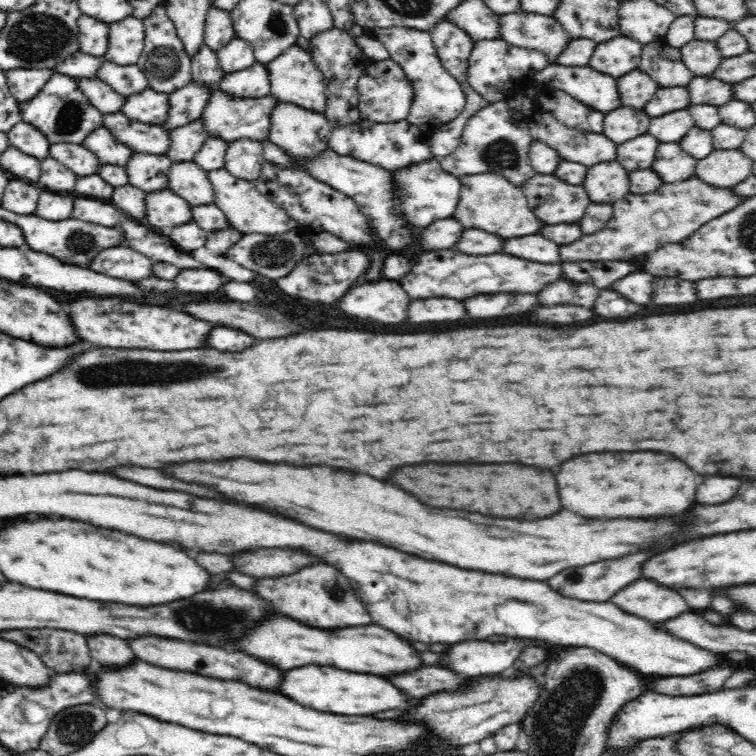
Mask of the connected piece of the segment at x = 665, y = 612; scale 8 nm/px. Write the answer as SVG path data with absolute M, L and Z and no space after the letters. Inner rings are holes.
M636 580L624 586L618 594L612 596L612 602L622 610L650 622L664 622L682 612L688 612L688 604L678 592L652 580Z

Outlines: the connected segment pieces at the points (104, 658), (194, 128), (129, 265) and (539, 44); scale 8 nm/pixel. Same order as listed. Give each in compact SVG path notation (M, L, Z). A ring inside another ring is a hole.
M98 634L98 636L88 636L88 646L90 646L91 658L96 660L95 665L102 666L122 666L134 660L134 654L130 652L126 640L110 636L110 634Z
M202 119L193 120L169 133L170 150L166 152L166 156L170 157L173 163L192 161L198 149L209 137Z
M114 246L98 252L98 256L90 262L90 268L94 272L102 272L122 280L142 280L152 276L152 260L124 246Z
M514 12L500 15L500 39L508 45L546 52L548 63L556 65L558 56L573 40L552 16L531 12Z

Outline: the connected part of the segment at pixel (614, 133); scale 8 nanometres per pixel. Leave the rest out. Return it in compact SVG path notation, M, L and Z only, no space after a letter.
M622 105L608 114L604 113L604 116L604 134L610 136L610 140L616 144L648 132L650 118L638 109Z

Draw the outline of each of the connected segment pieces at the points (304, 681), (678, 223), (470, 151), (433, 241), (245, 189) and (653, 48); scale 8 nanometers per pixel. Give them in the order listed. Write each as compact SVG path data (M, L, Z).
M304 666L286 672L280 683L280 694L296 700L306 708L332 712L332 714L346 714L346 716L394 710L406 702L406 696L380 676L344 672L338 668L320 668L320 666Z
M690 177L682 182L662 183L658 190L648 194L629 193L614 204L612 220L598 232L582 236L574 244L562 246L562 260L632 261L636 256L647 256L668 243L686 240L710 220L736 208L745 198L734 194L732 188L716 188Z
M504 100L499 103L489 103L484 108L471 116L464 127L462 140L456 150L448 156L441 157L440 164L442 168L454 176L470 176L473 174L494 173L507 178L513 185L522 186L527 180L530 180L537 172L530 165L528 148L532 144L530 130L523 122L517 122L508 113L508 101Z
M454 218L440 219L422 227L416 236L416 242L426 251L452 249L462 238L465 229L460 221Z
M226 168L209 171L208 179L214 188L214 204L228 217L231 226L243 234L258 233L272 236L297 228L297 222L283 208L260 194L251 182L231 175Z
M663 41L643 46L637 68L650 75L662 88L686 86L694 77L694 73L682 62L680 49Z

